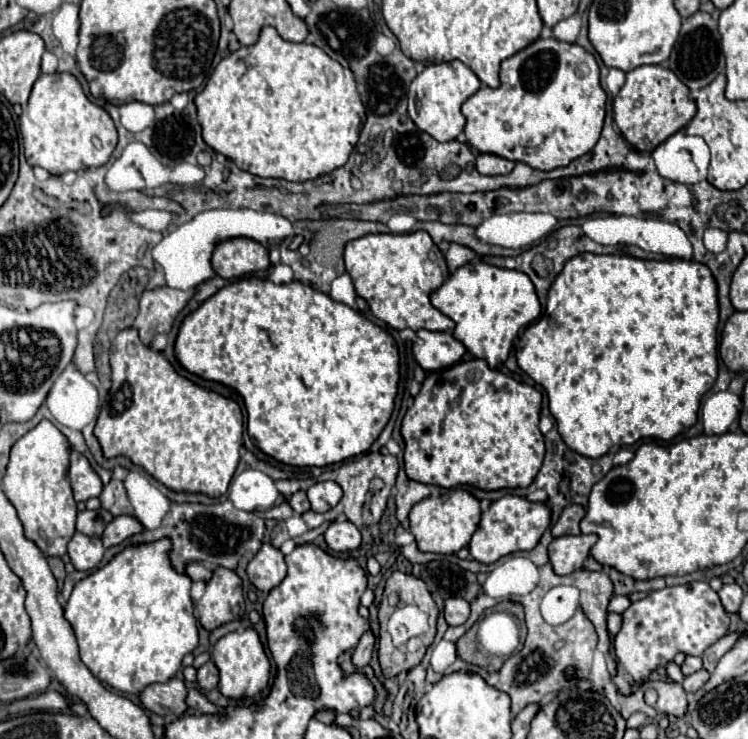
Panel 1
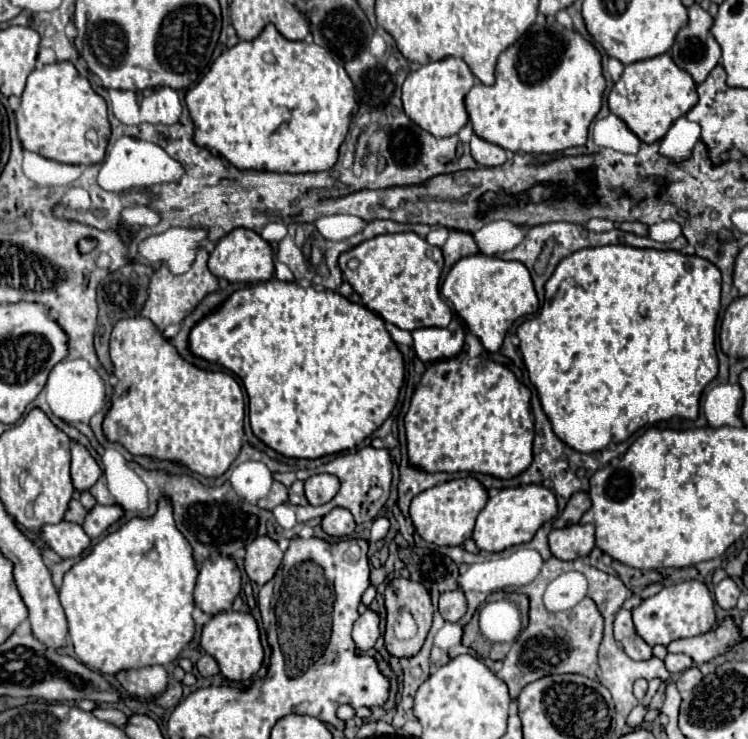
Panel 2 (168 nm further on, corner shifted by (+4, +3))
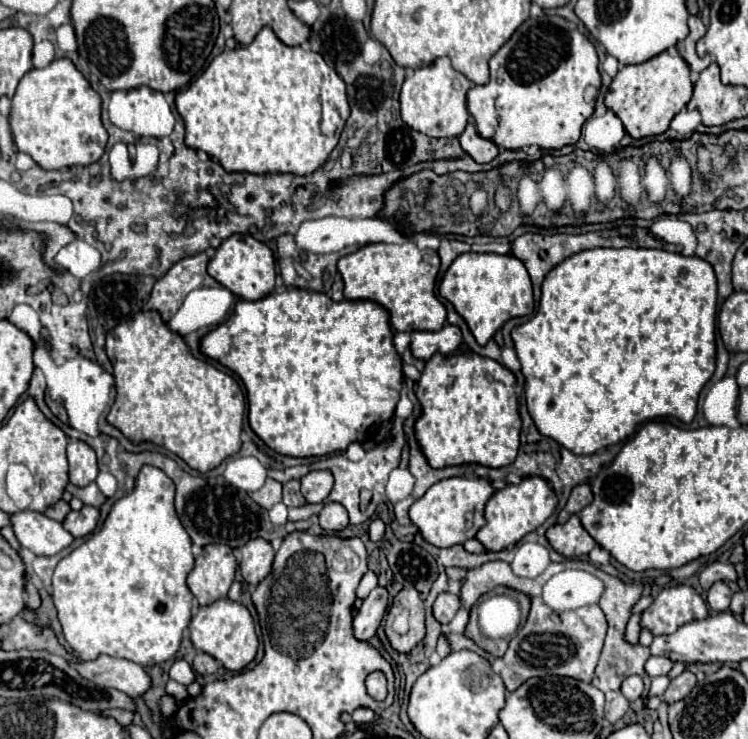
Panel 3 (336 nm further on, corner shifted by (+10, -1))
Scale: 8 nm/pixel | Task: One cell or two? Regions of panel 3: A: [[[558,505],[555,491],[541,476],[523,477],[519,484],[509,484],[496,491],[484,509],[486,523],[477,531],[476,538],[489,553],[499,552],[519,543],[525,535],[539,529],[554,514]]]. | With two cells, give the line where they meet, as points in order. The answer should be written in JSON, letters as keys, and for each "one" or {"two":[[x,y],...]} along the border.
{"A":"one"}

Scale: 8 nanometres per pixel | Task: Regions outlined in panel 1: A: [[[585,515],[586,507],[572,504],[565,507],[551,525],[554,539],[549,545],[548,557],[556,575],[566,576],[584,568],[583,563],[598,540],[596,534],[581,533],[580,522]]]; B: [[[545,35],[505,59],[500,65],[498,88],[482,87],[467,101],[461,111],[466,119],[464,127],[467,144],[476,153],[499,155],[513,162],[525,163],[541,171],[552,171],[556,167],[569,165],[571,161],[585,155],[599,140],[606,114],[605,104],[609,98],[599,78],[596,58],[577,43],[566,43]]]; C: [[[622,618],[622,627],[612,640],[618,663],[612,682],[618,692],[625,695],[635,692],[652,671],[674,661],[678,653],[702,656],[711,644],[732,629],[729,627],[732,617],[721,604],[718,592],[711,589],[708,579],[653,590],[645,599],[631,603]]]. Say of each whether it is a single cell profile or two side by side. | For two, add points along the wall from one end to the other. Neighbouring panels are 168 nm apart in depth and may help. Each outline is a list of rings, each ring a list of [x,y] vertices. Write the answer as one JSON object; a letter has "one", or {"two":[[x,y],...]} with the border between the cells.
{"A":{"two":[[581,533],[563,534],[554,538]]},"B":"one","C":"one"}

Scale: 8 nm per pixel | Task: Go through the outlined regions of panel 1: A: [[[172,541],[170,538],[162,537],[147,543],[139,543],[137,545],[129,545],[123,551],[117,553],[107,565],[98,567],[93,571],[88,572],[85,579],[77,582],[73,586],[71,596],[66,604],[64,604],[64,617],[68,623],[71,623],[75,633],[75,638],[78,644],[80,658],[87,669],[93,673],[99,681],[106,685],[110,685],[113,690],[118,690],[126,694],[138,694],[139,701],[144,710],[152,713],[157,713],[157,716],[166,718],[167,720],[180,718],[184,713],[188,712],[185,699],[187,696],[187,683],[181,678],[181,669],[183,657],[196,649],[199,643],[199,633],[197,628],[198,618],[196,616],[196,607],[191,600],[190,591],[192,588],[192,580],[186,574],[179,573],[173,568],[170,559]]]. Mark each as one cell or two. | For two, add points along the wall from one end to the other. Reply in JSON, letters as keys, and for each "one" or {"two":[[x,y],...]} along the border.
{"A":{"two":[[178,675],[162,682],[150,682],[137,693]]}}

